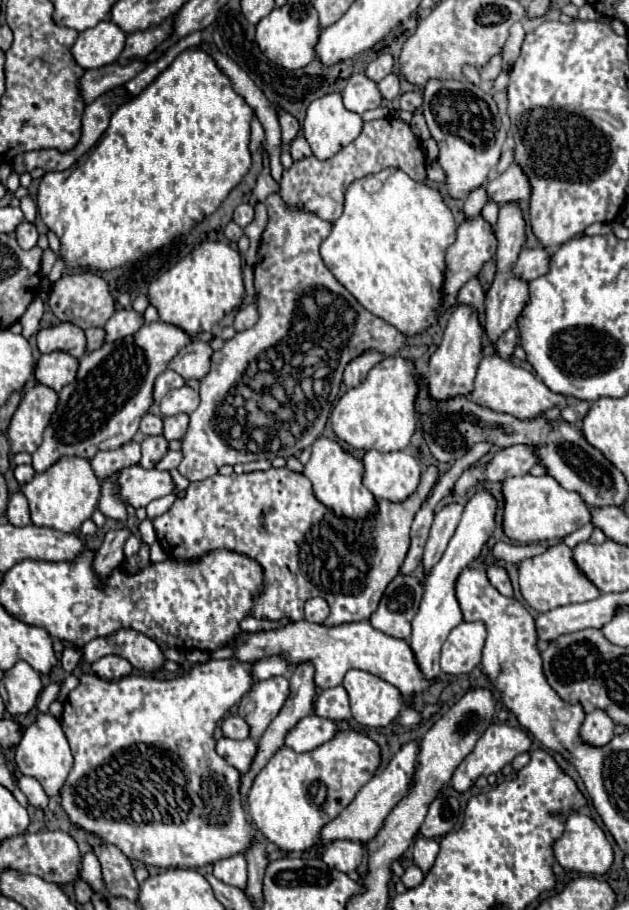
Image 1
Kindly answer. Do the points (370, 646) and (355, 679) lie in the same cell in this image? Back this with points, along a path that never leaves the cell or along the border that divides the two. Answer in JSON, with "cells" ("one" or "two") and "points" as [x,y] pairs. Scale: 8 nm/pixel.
{"cells":"two","points":[[342,685],[349,669],[362,669],[367,671],[367,673],[372,673],[384,679],[387,683],[391,683],[405,697]]}

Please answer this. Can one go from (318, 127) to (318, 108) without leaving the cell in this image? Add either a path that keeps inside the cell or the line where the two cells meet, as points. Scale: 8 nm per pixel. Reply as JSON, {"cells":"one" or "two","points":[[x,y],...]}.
{"cells":"one","points":[[319,118]]}

